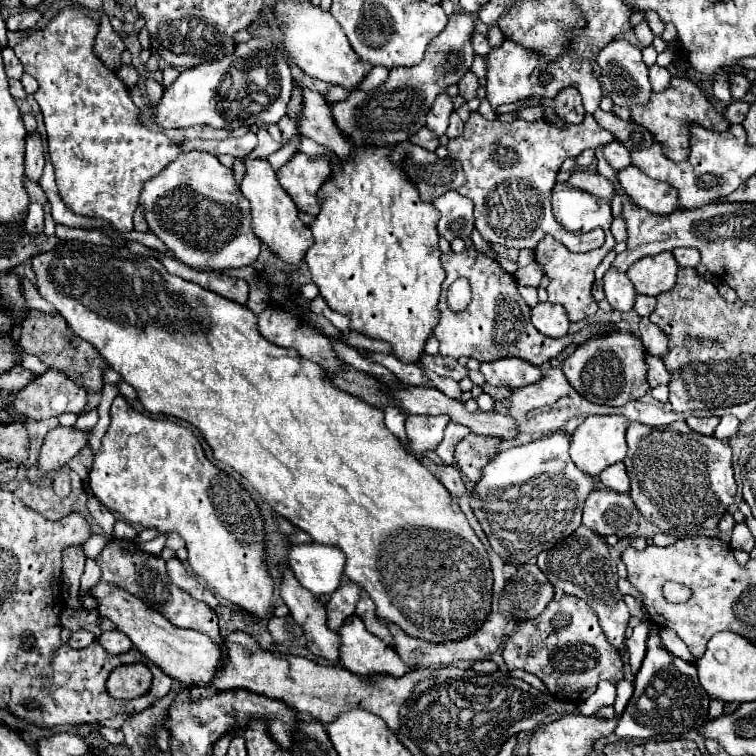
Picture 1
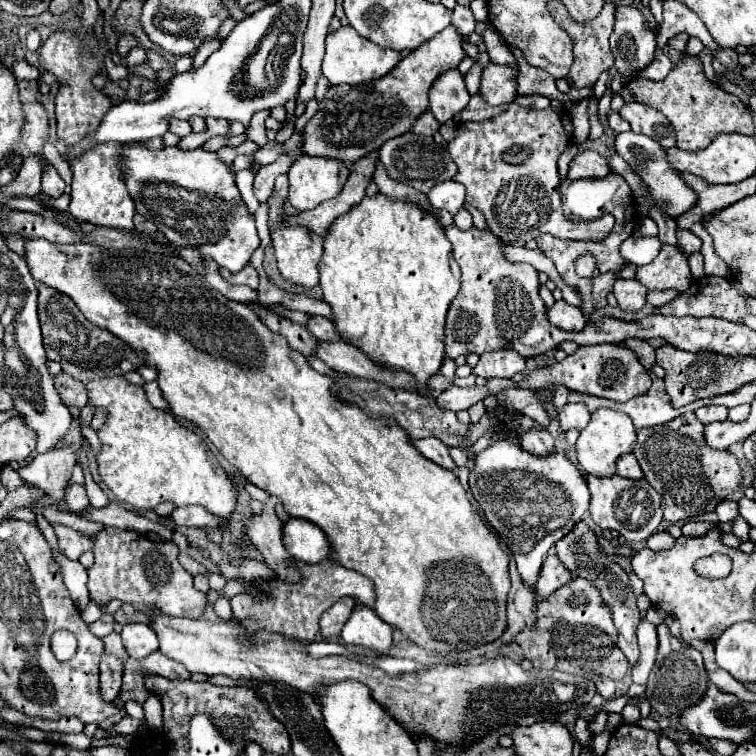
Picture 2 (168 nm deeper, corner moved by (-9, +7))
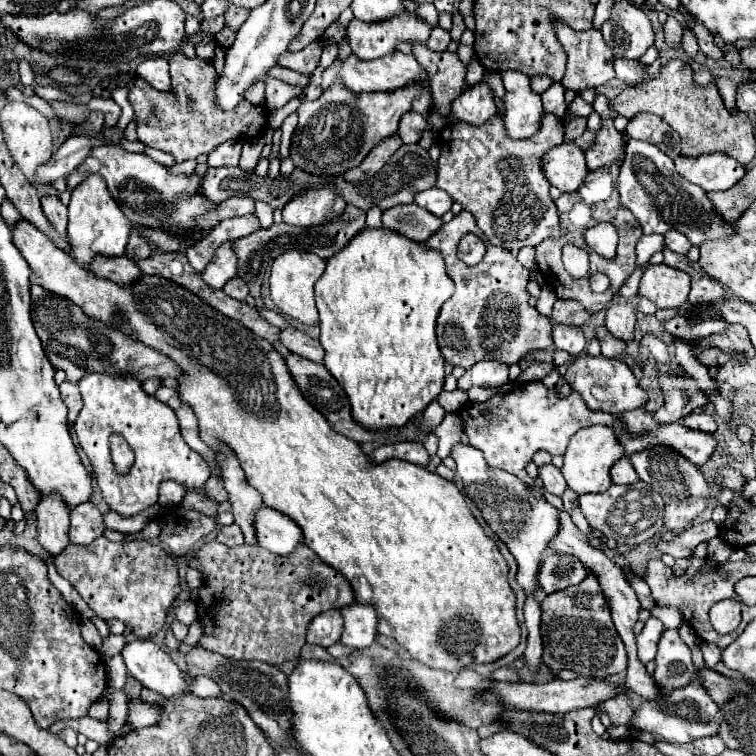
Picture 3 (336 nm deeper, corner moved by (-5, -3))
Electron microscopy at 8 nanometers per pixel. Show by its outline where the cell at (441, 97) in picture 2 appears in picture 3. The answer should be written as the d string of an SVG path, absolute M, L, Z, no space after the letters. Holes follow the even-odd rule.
M412 44L412 54L428 74L432 108L430 112L446 118L450 104L462 94L466 68L456 54L432 52L424 44Z

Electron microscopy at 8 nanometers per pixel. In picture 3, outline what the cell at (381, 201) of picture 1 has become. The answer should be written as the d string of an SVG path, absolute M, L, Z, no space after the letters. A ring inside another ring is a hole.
M364 228L358 236L354 236L354 240L350 240L350 244L346 244L346 248L342 248L342 252L336 252L328 260L324 274L316 282L316 306L320 312L320 344L326 350L324 366L330 370L330 374L336 376L340 386L346 390L346 394L350 398L350 406L352 406L352 416L356 418L356 422L360 422L362 426L366 426L370 430L400 428L410 418L420 414L434 398L438 398L438 394L442 392L442 386L444 386L444 360L442 360L442 354L436 344L436 318L438 318L440 306L452 294L454 294L454 282L446 274L442 254L438 250L426 248L424 242L414 242L414 240L406 238L404 234L388 230L388 228Z

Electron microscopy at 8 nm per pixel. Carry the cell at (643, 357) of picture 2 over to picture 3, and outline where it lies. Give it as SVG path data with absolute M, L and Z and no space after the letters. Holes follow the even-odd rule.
M598 326L596 338L598 338L600 344L602 344L602 356L606 356L606 358L620 358L620 356L624 356L624 352L626 352L626 342L610 336L610 332L608 332L604 326Z

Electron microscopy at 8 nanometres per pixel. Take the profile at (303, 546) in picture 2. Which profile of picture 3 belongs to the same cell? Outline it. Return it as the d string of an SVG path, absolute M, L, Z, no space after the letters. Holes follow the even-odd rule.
M268 506L256 512L256 536L260 546L280 556L288 556L304 542L298 524Z

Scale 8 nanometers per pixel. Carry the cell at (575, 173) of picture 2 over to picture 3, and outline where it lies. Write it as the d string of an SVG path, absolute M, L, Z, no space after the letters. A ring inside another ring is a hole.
M574 142L560 144L560 146L552 148L544 156L542 168L544 168L550 184L556 186L560 192L578 190L590 172L586 168L584 152Z

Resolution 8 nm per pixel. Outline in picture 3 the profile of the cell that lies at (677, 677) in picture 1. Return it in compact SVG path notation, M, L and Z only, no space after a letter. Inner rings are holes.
M678 630L662 632L660 642L658 642L658 654L654 662L656 662L654 680L658 688L662 688L660 698L664 700L670 692L686 688L696 676L690 648L680 640Z

